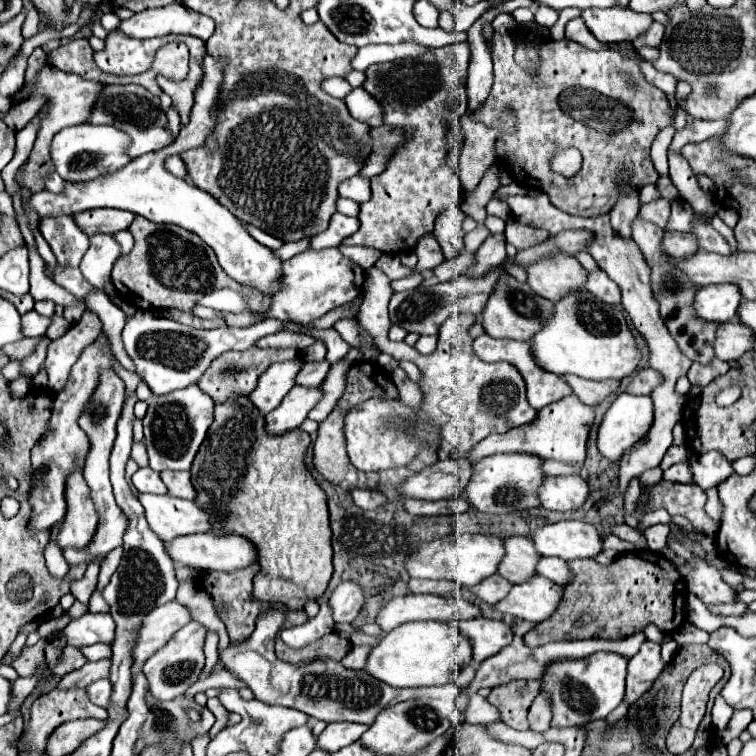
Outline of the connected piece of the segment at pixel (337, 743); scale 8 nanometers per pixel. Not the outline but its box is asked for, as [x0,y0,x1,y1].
[318,722,368,752]

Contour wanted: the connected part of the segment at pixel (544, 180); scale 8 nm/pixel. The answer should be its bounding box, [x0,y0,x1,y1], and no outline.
[474,32,672,216]

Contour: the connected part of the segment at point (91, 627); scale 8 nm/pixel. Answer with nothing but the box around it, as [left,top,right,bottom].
[64,612,114,648]

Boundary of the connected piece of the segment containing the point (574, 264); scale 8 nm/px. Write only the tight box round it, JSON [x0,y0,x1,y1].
[528,254,588,302]

